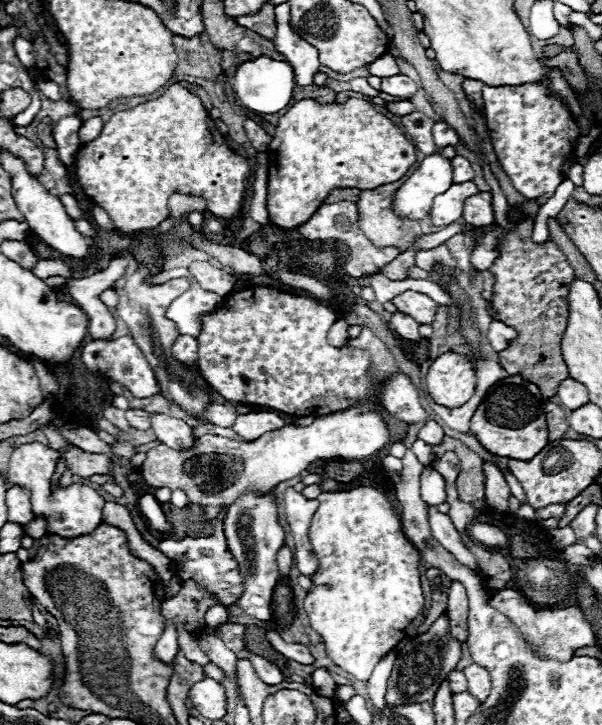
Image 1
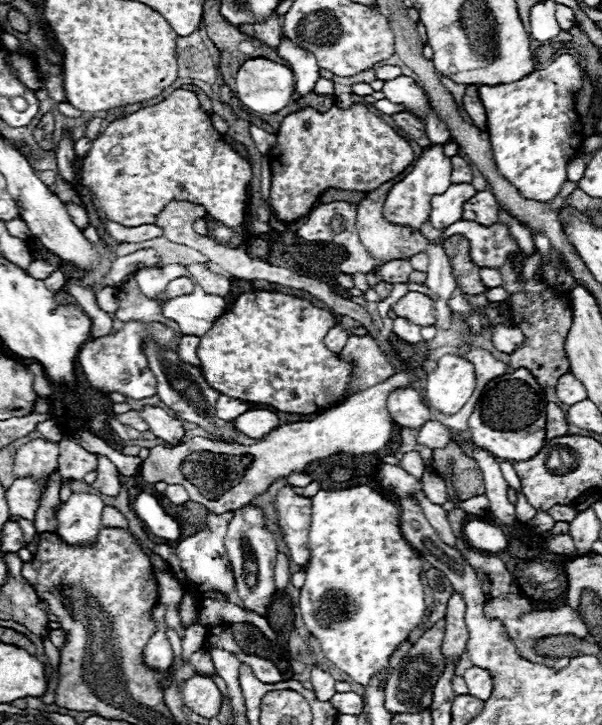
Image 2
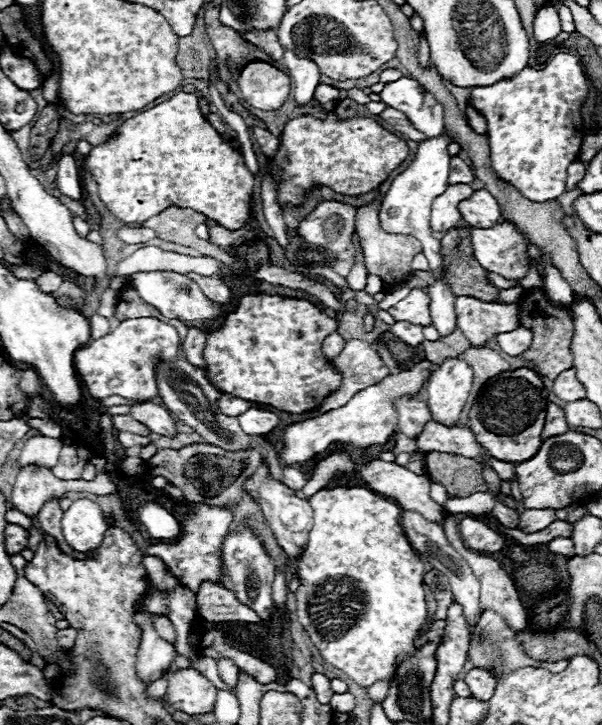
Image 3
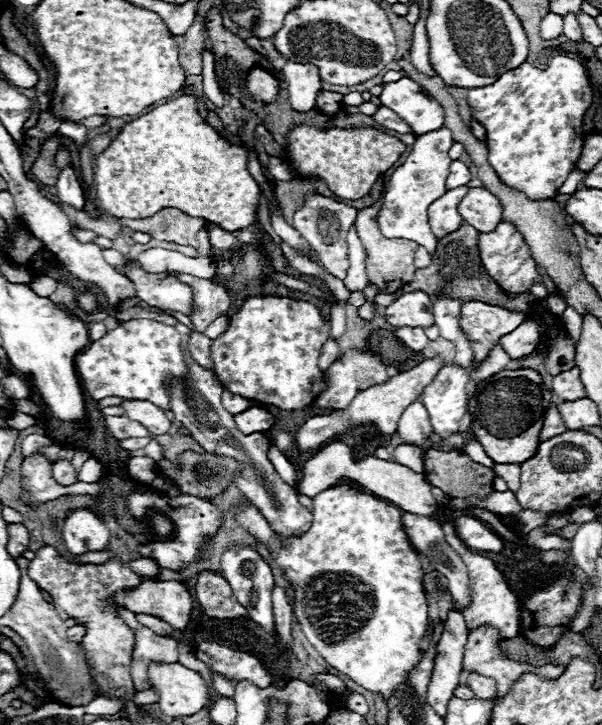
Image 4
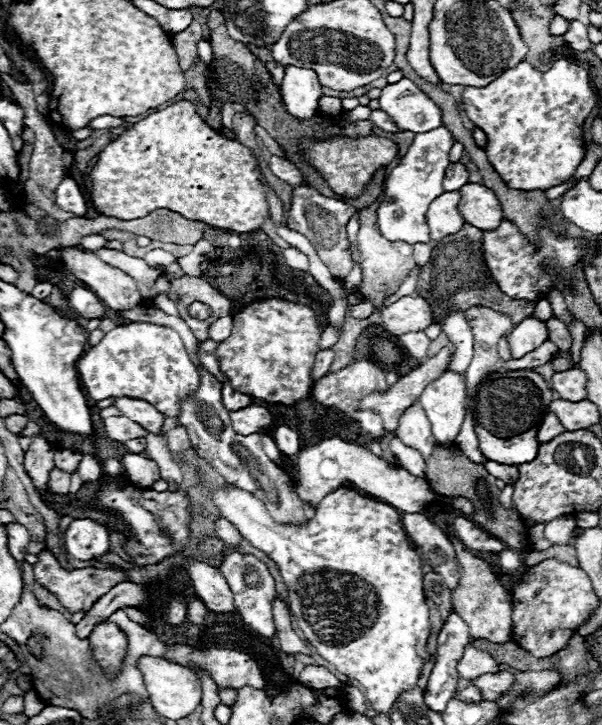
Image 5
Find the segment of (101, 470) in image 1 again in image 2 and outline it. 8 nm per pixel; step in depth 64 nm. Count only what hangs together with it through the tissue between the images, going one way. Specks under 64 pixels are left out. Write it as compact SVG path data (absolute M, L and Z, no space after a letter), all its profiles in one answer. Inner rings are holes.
M64 438L60 442L60 458L58 458L58 470L62 478L74 478L82 480L88 472L94 472L98 468L96 454L86 452L82 446L78 446L72 438Z

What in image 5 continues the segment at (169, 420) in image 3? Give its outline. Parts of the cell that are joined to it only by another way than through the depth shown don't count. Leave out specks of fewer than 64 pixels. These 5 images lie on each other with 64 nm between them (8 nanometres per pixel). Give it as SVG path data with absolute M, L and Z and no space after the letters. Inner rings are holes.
M116 398L114 406L122 412L122 416L138 422L148 432L160 434L164 424L164 414L160 414L150 402L138 400L138 398Z

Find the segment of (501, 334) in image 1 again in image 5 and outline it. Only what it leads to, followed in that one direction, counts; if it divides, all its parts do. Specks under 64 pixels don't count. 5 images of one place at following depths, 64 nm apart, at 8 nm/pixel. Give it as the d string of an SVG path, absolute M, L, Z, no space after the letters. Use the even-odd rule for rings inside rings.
M526 318L508 334L508 346L510 346L512 358L526 356L528 352L536 350L544 340L548 340L546 322L538 318Z

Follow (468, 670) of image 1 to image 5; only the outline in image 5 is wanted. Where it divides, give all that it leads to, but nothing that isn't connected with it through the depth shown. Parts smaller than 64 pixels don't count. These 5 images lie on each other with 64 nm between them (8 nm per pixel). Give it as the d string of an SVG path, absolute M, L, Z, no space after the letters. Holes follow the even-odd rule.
M500 672L500 674L484 674L472 680L472 684L480 690L484 700L498 700L498 696L510 688L512 680L514 678L510 672Z

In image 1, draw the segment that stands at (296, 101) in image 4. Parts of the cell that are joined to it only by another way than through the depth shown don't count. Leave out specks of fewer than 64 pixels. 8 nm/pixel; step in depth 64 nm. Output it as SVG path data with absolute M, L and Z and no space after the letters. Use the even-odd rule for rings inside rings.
M278 4L276 10L276 34L274 34L274 46L276 50L286 58L286 62L292 66L296 82L300 86L308 86L314 80L314 74L318 72L318 50L304 42L298 30L290 24L290 6Z

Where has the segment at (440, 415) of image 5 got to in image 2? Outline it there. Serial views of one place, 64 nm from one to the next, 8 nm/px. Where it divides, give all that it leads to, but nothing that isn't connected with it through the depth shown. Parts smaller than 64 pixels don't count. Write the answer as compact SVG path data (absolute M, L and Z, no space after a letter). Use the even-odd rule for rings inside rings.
M446 354L426 378L428 406L444 414L456 414L472 396L474 386L474 366L462 356Z

